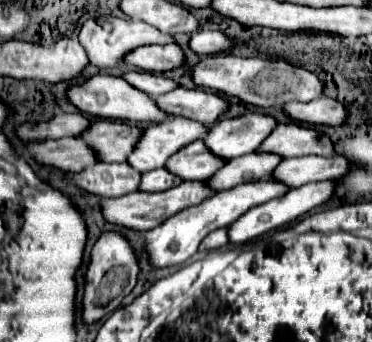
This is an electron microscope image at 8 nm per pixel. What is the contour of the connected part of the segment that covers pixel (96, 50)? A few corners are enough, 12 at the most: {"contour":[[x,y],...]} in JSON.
{"contour":[[90,18],[80,44],[90,64],[114,68],[126,52],[174,42],[144,22]]}

